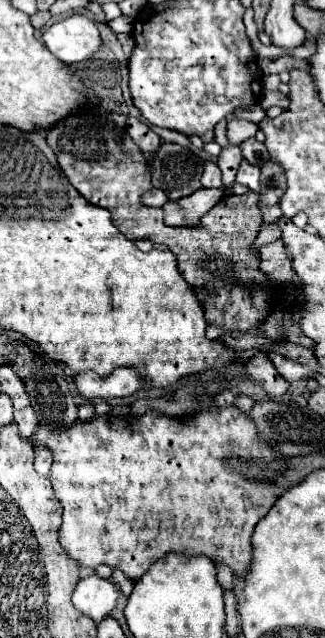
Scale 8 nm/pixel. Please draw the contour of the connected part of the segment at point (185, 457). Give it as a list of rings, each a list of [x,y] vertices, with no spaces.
[[[234,405],[224,407],[220,411],[202,411],[202,413],[192,415],[192,417],[164,417],[160,413],[146,413],[142,417],[104,415],[104,417],[96,417],[92,421],[86,421],[86,423],[82,423],[82,421],[74,423],[74,427],[70,427],[66,431],[46,431],[44,427],[38,427],[38,443],[46,443],[46,447],[50,447],[50,451],[54,451],[50,481],[52,481],[56,497],[64,505],[64,519],[62,519],[62,527],[60,527],[60,545],[64,547],[64,551],[84,567],[96,567],[96,565],[104,563],[112,569],[120,569],[132,581],[138,581],[154,561],[158,561],[160,557],[164,557],[170,551],[182,553],[188,557],[206,555],[210,559],[220,559],[220,561],[228,563],[236,575],[244,577],[248,571],[250,559],[252,559],[252,543],[250,543],[252,531],[254,531],[256,523],[270,511],[270,507],[274,505],[274,501],[282,493],[282,491],[278,491],[278,487],[274,487],[270,483],[254,483],[242,475],[234,475],[234,471],[230,471],[224,465],[224,459],[236,455],[236,457],[246,459],[246,461],[266,463],[272,471],[280,471],[280,463],[284,461],[284,457],[278,451],[274,451],[264,439],[258,437],[252,419]]]

